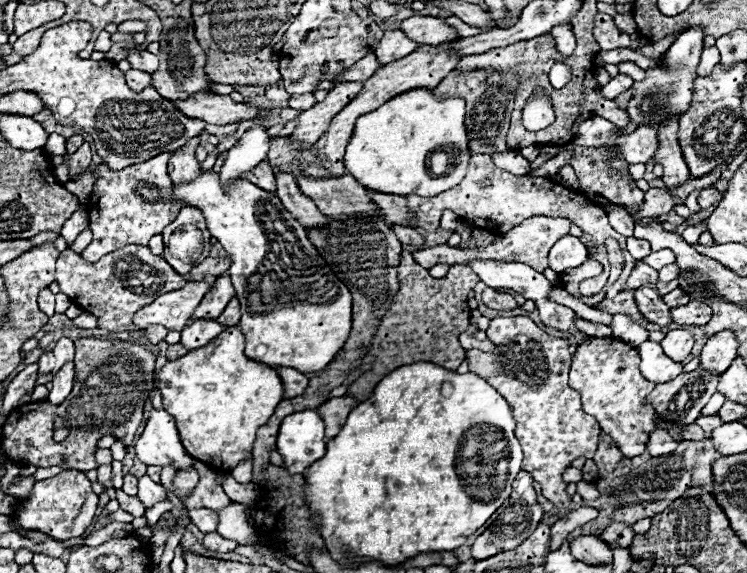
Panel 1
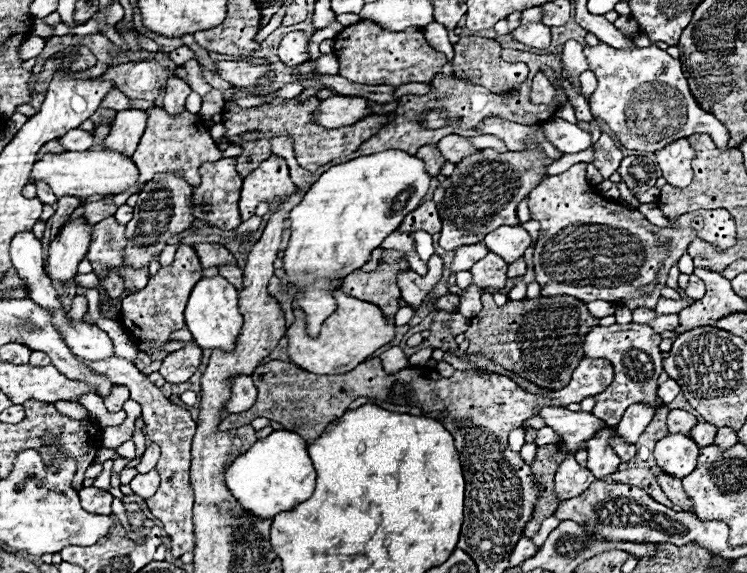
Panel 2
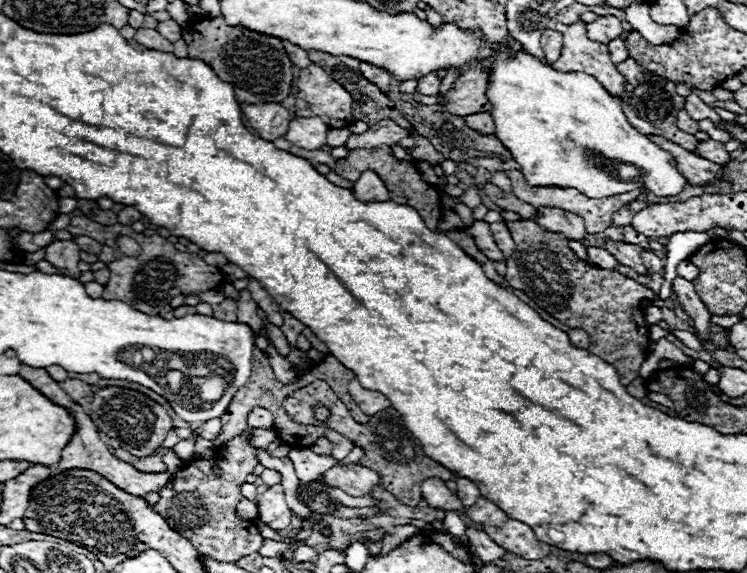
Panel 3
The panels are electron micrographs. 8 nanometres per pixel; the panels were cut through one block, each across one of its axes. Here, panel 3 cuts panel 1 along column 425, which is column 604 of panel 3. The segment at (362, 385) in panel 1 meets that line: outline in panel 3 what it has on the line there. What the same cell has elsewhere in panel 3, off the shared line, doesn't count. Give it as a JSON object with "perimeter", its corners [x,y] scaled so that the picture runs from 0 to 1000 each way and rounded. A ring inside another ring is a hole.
{"perimeter":[[[712,384],[677,387],[677,394],[691,422],[691,443],[677,454],[677,492],[707,513],[720,534],[726,534],[726,541],[755,562],[760,572],[779,572],[790,586],[787,614],[819,635],[835,674],[851,663],[870,604],[857,527],[862,520],[876,524],[878,513],[830,478],[825,468],[811,471],[787,464],[758,429],[758,412],[750,405],[734,405]]]}

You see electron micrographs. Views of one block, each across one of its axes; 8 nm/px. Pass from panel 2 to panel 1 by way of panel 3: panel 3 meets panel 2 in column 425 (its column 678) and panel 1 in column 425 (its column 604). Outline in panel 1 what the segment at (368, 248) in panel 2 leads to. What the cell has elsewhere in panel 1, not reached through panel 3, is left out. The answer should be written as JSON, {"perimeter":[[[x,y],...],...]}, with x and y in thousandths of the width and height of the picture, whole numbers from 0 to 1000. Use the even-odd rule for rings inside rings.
{"perimeter":[[[570,154],[533,164],[506,192],[482,202],[461,269],[463,300],[477,307],[487,328],[533,342],[560,339],[568,346],[584,342],[616,321],[627,279],[621,175],[602,171],[586,178],[581,161]],[[584,265],[589,265],[589,276],[597,276],[597,293],[592,304],[576,300],[576,279]]]}

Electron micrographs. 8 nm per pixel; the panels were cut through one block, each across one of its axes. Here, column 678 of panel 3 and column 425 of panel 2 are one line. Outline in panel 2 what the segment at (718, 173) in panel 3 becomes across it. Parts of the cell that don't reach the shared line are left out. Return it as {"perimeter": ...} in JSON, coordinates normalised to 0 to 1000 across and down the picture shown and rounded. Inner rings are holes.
{"perimeter":[[[568,255],[568,258],[562,258],[562,262],[557,265],[557,272],[568,283],[570,300],[573,300],[576,307],[586,307],[586,304],[589,304],[589,293],[592,293],[594,283],[597,283],[597,279],[589,272],[589,265],[586,265],[584,255]]]}

